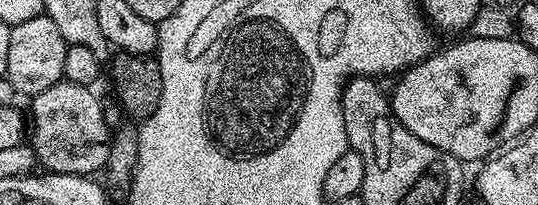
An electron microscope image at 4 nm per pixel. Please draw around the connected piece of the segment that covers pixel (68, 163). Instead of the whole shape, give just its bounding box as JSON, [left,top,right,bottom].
[30,81,112,177]

